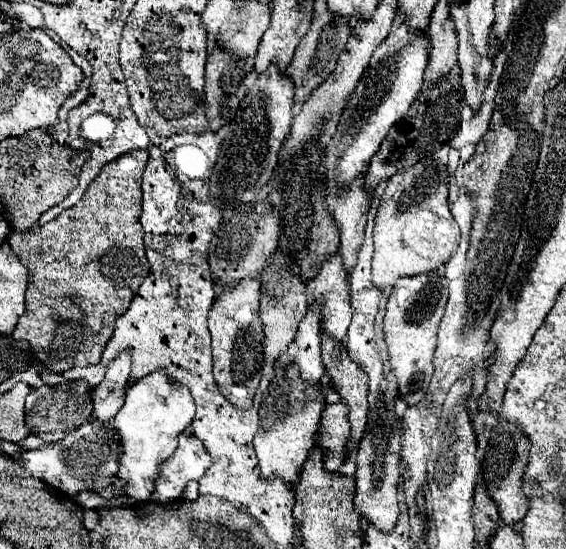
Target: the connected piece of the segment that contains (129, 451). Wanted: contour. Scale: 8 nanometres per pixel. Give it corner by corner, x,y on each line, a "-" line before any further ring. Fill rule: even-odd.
164,369
160,373
150,373
128,387
126,403
112,419
118,427
120,443
124,449
118,479
126,481
126,495
134,501
148,501
154,493
154,477
158,477
158,467
176,449
178,433
186,431
194,419
194,399
188,387
172,381

